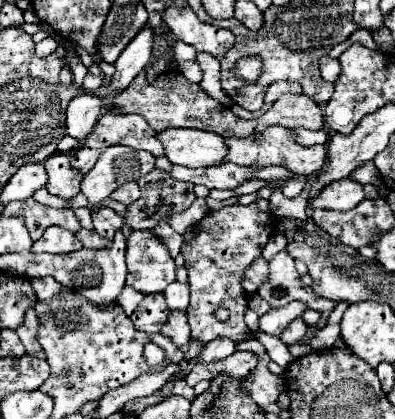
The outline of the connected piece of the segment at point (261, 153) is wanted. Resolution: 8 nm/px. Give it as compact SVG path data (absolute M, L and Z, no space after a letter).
M269 127L263 133L257 135L249 135L245 139L225 139L227 145L227 155L225 161L231 161L235 165L243 165L243 167L271 167L271 165L279 165L285 167L287 171L291 171L293 175L315 175L323 169L325 159L327 159L327 151L325 145L313 145L313 147L301 147L293 141L293 135L289 129L285 127Z

